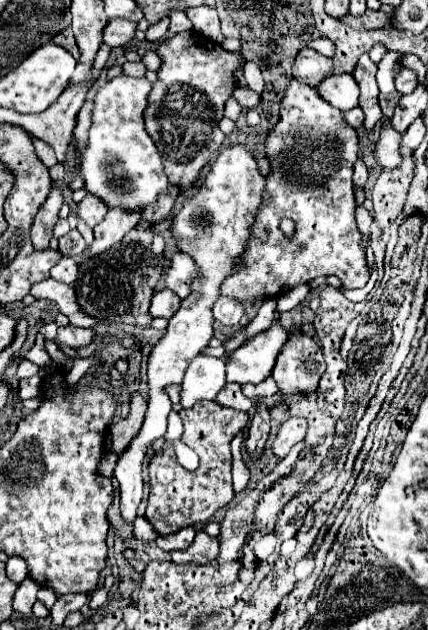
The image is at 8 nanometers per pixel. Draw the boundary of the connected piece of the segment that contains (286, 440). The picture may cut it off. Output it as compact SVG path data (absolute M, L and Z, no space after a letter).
M291 417L289 421L285 421L273 441L273 453L283 459L293 445L297 445L299 441L303 441L307 435L307 419L303 417Z

